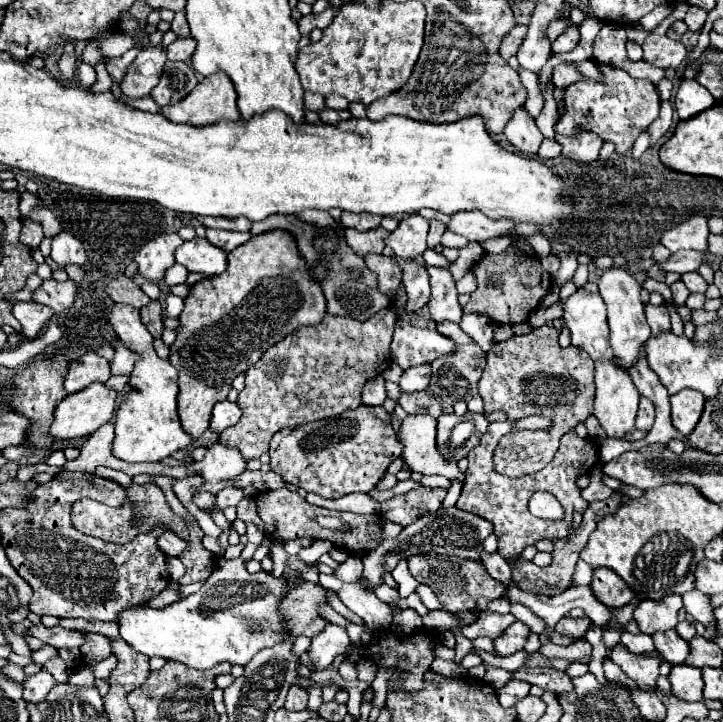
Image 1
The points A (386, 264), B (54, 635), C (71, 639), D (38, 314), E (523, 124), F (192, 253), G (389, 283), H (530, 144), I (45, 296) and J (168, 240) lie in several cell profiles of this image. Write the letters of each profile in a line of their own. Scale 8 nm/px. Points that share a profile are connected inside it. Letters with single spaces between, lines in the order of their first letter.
A G
B C
D
E H
F
I
J

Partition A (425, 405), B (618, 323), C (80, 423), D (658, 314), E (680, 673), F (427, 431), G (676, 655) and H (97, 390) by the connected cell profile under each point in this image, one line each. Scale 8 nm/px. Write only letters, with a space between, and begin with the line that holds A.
A
B
C H
D
E
F
G

